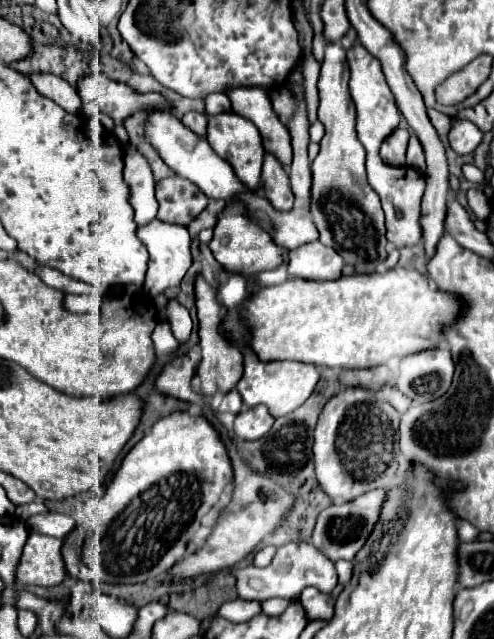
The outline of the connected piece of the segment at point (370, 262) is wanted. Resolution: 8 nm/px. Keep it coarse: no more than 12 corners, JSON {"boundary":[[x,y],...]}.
{"boundary":[[326,44],[310,212],[356,274],[386,260],[346,50]]}

